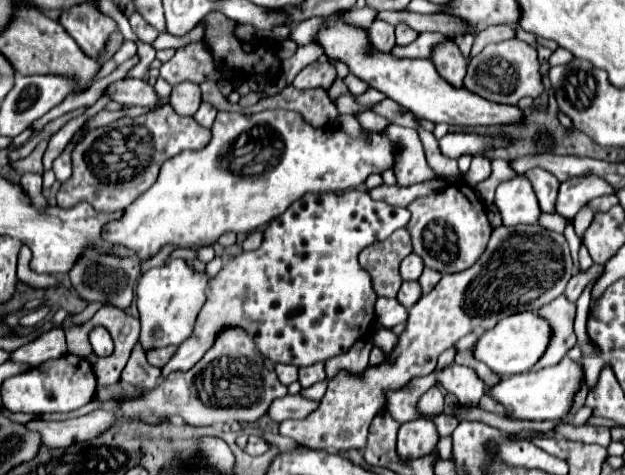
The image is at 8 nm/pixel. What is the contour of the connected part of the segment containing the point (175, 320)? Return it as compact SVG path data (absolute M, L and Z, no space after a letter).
M172 259L168 265L160 269L146 271L136 285L136 305L140 311L140 345L146 351L152 347L168 347L168 345L180 345L188 339L192 333L196 315L200 307L204 305L208 289L208 275L206 273L194 273L184 259Z

